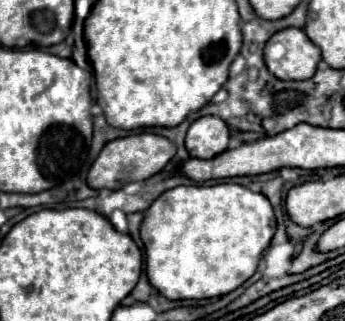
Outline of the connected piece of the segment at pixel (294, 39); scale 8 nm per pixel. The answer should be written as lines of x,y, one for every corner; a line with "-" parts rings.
300,28
276,32
264,48
268,70
280,80
308,80
320,62
320,50

